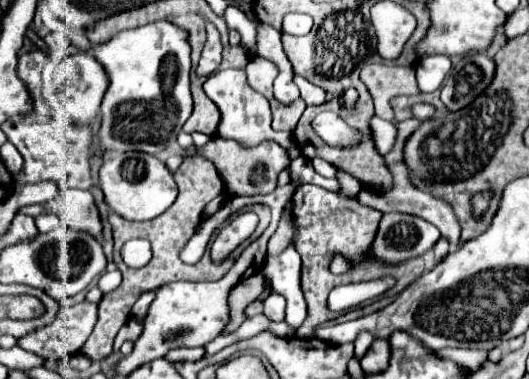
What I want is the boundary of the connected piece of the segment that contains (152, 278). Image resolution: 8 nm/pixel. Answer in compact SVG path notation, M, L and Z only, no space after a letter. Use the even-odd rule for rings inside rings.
M186 155L180 169L174 173L174 181L178 185L178 199L160 217L156 217L152 221L142 221L142 223L132 221L130 223L130 221L118 217L116 213L108 215L108 223L112 225L112 239L114 239L114 263L118 265L118 269L122 273L122 283L112 293L106 293L102 297L102 301L98 303L98 323L96 323L90 339L82 347L82 353L86 357L90 357L92 361L100 361L112 353L114 335L130 319L130 309L142 293L154 291L172 281L208 281L208 265L184 265L178 259L178 251L194 235L194 229L198 227L198 223L202 219L206 203L212 201L216 195L224 193L224 183L214 164L200 155ZM134 237L144 237L152 243L152 259L142 269L126 267L118 255L120 245L124 245L128 239L134 239Z

